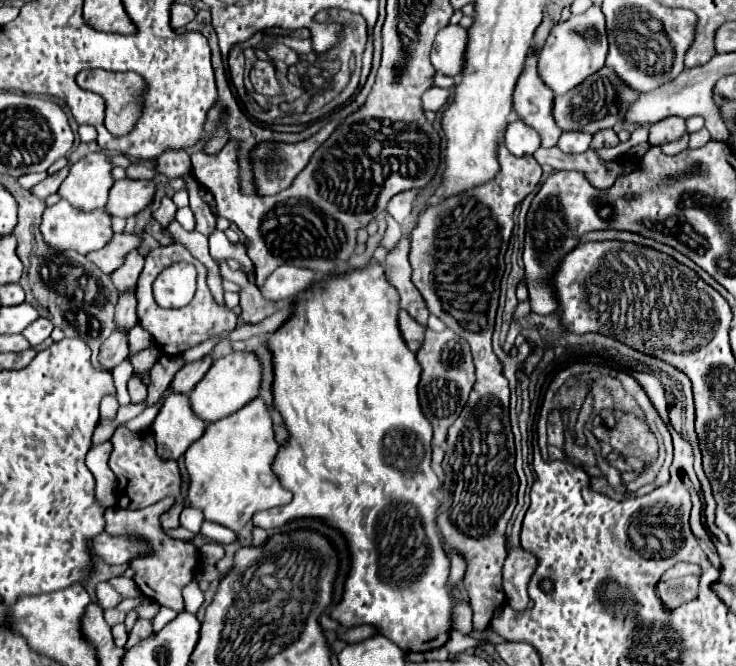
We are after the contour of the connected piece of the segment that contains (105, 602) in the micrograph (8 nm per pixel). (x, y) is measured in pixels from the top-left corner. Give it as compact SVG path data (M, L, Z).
M98 582L96 584L96 598L102 608L114 608L120 602L120 596L108 582Z

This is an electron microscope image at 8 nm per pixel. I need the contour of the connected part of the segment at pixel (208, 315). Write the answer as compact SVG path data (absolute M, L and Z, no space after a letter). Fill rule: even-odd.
M172 242L167 246L160 246L156 250L152 250L148 256L146 256L146 266L138 278L138 286L136 286L136 298L138 298L138 306L136 306L136 316L138 316L138 324L148 330L154 338L154 344L168 356L180 356L184 350L208 340L208 338L214 338L216 334L222 334L222 332L230 332L236 328L236 322L238 322L238 316L232 314L230 310L226 308L220 308L212 294L210 294L210 288L206 284L206 278L208 278L208 270L202 262L198 262L190 252L188 248L184 248L182 244ZM178 262L188 262L196 268L198 272L198 290L192 298L192 302L184 308L178 308L178 310L168 310L168 308L160 308L154 300L154 294L152 294L152 284L156 280L156 276L170 268L172 264L178 264Z

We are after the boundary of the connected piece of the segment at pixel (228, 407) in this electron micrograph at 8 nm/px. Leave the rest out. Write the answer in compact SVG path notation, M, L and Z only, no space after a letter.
M232 352L220 360L216 360L204 378L190 392L190 406L194 414L204 422L216 422L228 414L240 410L246 402L258 396L260 386L260 364L254 354L248 352Z

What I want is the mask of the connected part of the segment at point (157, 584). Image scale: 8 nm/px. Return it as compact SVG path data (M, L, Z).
M164 498L158 504L152 504L150 508L144 508L144 510L122 510L116 506L106 508L106 512L104 512L106 528L104 530L108 534L116 534L116 536L134 536L140 542L146 540L146 544L150 546L150 554L136 556L130 562L130 568L134 570L134 582L138 584L138 588L144 596L152 598L160 606L180 612L180 610L184 610L182 588L192 580L192 570L198 566L200 556L198 556L198 548L194 548L190 542L174 540L164 534L158 518L162 512L166 512L172 506L172 502L174 502L172 498Z

